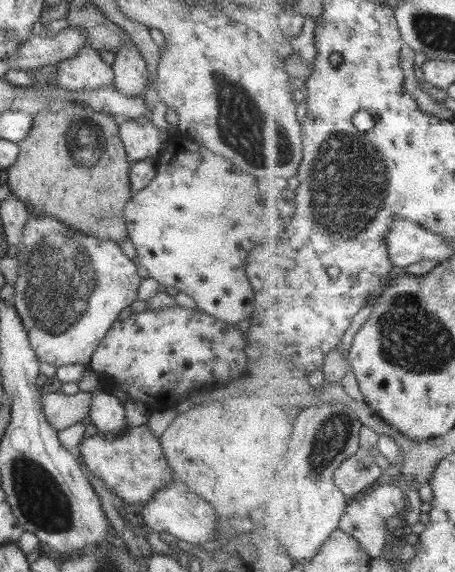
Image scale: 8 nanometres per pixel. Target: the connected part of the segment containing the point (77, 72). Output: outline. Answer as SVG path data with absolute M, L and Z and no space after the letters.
M88 44L72 57L55 64L54 83L58 88L77 92L109 86L113 81L111 66L100 60L98 51Z

